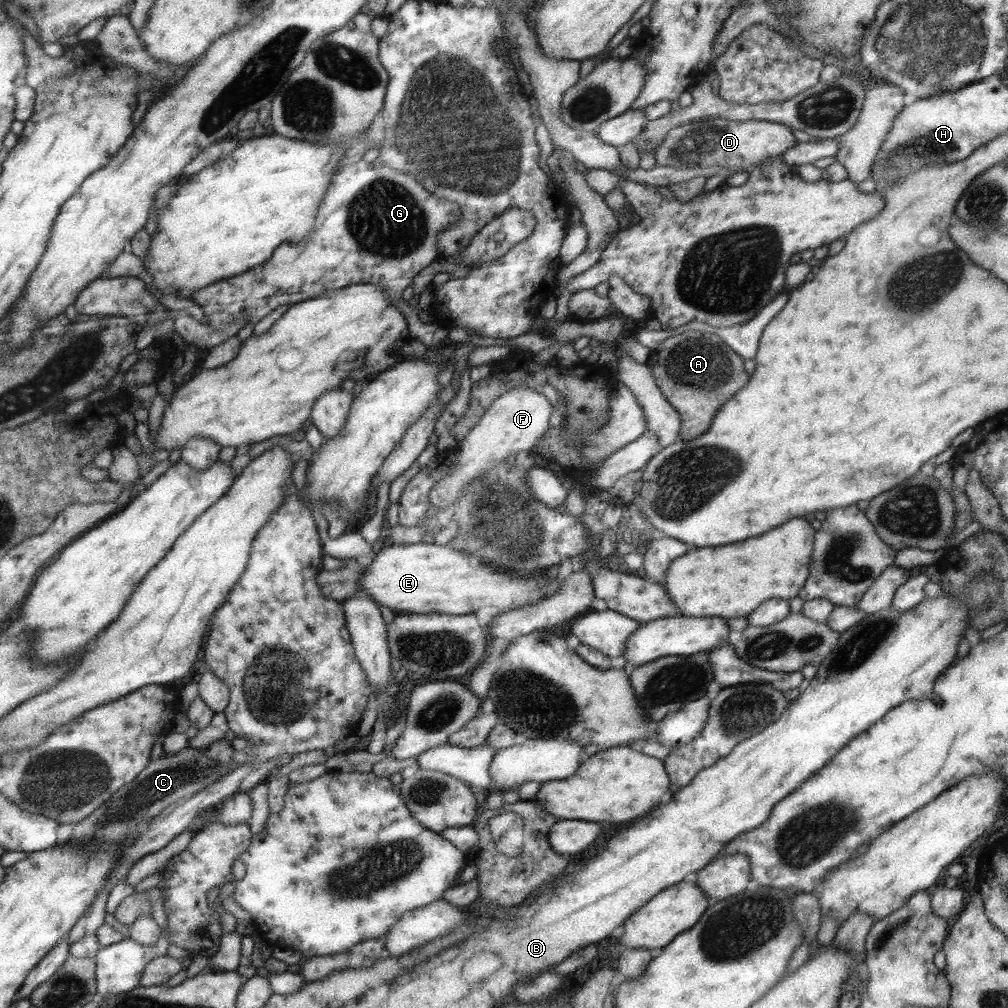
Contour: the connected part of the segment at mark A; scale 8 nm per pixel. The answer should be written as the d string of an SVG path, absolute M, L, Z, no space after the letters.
M688 330L670 336L650 349L646 362L664 399L679 413L678 438L683 442L702 435L723 401L748 381L743 359L712 332Z

